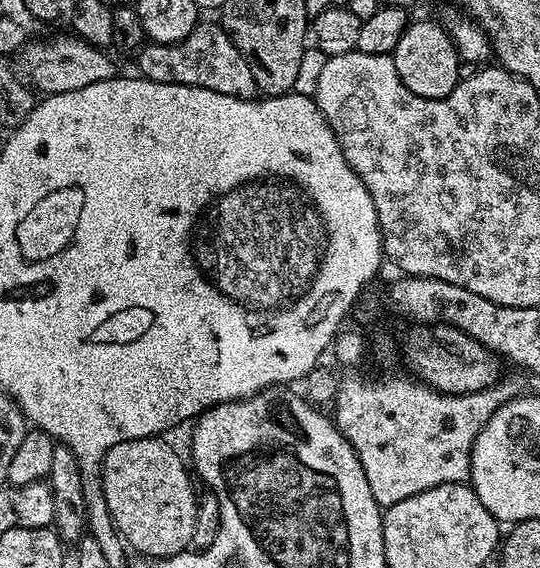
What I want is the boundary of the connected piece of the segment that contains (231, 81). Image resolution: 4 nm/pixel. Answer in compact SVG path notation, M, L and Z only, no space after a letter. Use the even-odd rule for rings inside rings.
M198 23L190 31L190 35L186 35L186 39L178 43L167 45L154 41L145 44L139 50L139 57L139 72L154 83L202 87L206 91L218 91L218 95L241 97L243 101L253 100L258 93L250 63L242 55L242 51L234 47L230 35L219 23Z

